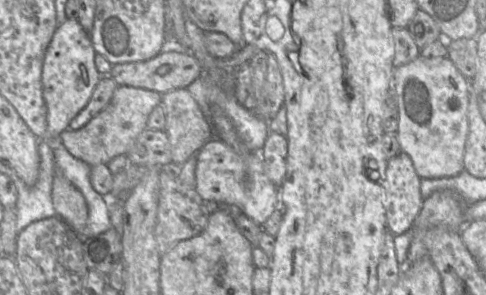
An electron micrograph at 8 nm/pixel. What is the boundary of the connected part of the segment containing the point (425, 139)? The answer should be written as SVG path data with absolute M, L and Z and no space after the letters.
M419 56L394 69L392 88L398 100L397 140L401 151L411 158L419 177L433 179L453 177L461 173L464 170L464 150L468 135L469 81L460 74L449 58L426 59Z

